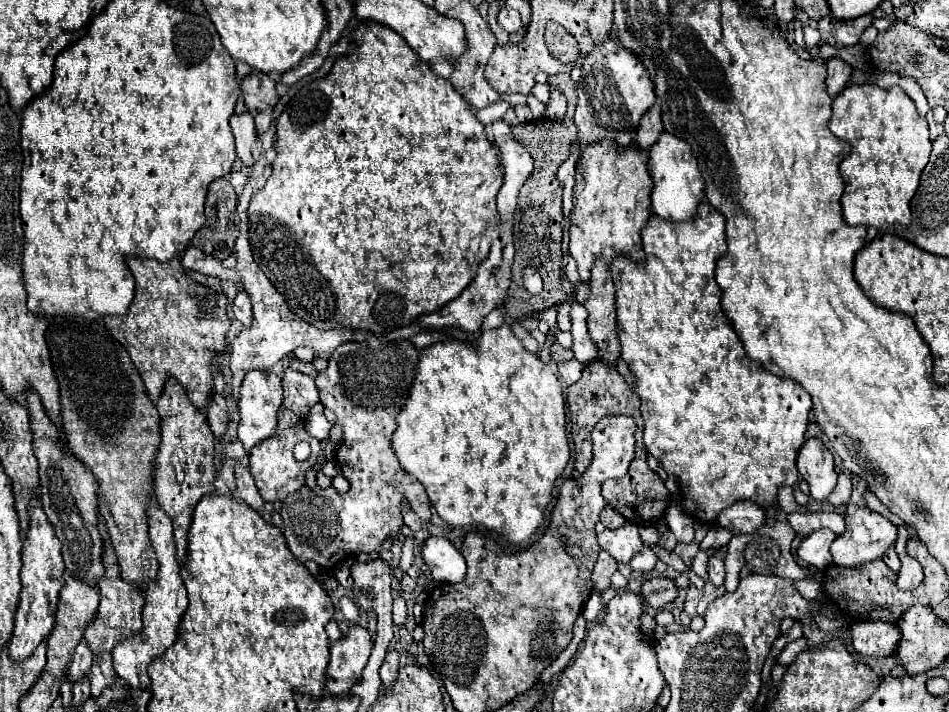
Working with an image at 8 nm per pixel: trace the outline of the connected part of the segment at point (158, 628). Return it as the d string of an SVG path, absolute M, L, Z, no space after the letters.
M153 502L153 506L149 506L149 536L151 536L151 544L153 544L157 560L159 560L159 572L157 572L157 580L149 582L147 588L143 590L143 596L145 596L143 630L141 630L141 634L131 636L125 642L117 644L111 654L117 676L123 678L131 688L137 688L137 690L149 690L151 678L147 674L147 668L155 658L161 658L169 646L173 646L173 642L177 640L177 634L179 634L181 614L185 614L185 610L189 606L187 590L185 590L185 584L179 574L181 568L175 558L173 526L157 502Z

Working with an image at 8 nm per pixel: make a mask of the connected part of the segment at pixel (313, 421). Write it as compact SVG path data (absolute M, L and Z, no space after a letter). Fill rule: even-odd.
M309 414L307 420L305 420L305 430L315 436L317 440L327 440L329 438L329 430L331 430L331 424L329 420L325 418L325 414Z

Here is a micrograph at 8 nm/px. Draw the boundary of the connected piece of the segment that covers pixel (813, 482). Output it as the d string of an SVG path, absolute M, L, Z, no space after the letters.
M809 438L797 456L799 474L809 482L809 496L817 502L825 502L837 484L833 468L833 454L819 438Z

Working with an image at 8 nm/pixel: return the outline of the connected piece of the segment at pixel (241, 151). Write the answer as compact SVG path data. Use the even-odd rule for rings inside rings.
M249 112L233 114L231 116L231 130L233 130L233 136L235 136L237 156L241 158L245 168L251 168L253 162L255 162L253 154L251 154L251 148L257 140L257 130L255 130L255 124L253 124L253 116Z

